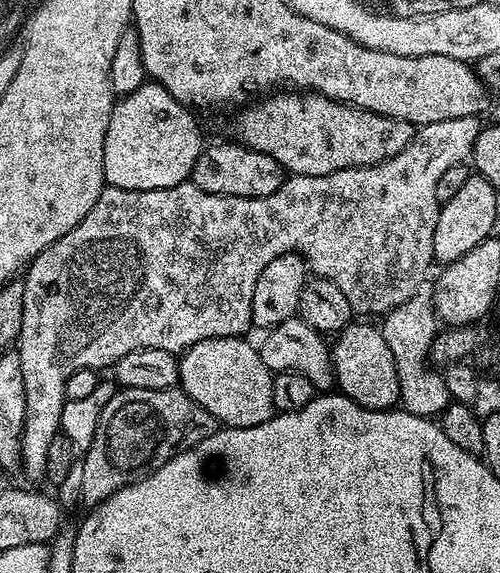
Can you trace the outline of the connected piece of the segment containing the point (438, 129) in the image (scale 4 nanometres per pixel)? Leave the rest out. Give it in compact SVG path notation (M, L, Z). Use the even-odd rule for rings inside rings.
M479 116L452 117L452 121L436 121L415 130L408 149L396 153L383 163L377 163L371 167L353 167L352 169L340 169L336 173L327 175L290 175L268 197L249 199L248 197L228 197L216 193L204 193L192 181L172 185L168 189L148 189L147 191L133 191L132 189L120 189L109 185L103 187L96 205L92 205L90 212L60 241L52 241L48 249L40 252L30 263L21 280L24 285L24 317L20 321L20 333L16 340L16 350L20 357L20 365L24 369L24 393L26 394L26 420L24 421L24 433L22 434L22 465L21 470L27 471L34 479L41 480L45 476L44 461L48 461L48 445L52 445L52 437L60 434L62 425L62 410L66 404L66 382L72 373L80 369L92 369L101 372L102 367L113 368L120 357L132 353L136 349L164 349L181 353L196 345L196 341L208 341L212 337L242 337L247 334L246 330L252 327L252 292L256 290L256 281L264 268L276 257L297 253L306 260L306 266L317 278L327 279L344 292L348 297L350 308L355 316L385 317L396 305L404 305L412 293L422 283L427 282L426 275L434 263L432 253L432 237L436 237L436 221L438 220L438 208L436 201L436 181L452 165L466 163L473 156L474 142L482 132L483 124Z

